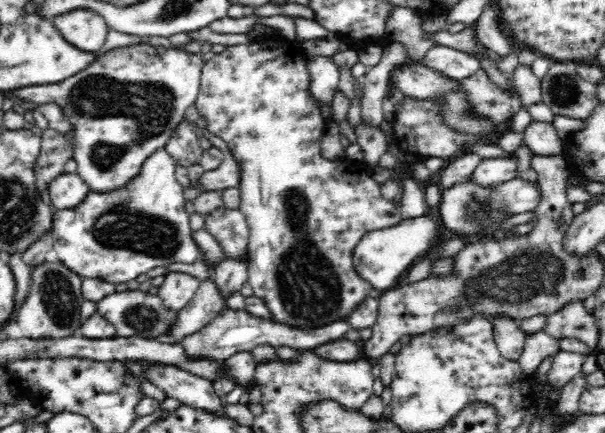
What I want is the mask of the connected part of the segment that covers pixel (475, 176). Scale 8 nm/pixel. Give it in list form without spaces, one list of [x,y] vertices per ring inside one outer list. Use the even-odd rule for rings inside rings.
[[[498,157],[482,159],[470,176],[477,186],[495,186],[502,182],[519,176],[517,172],[517,159],[511,157]]]

